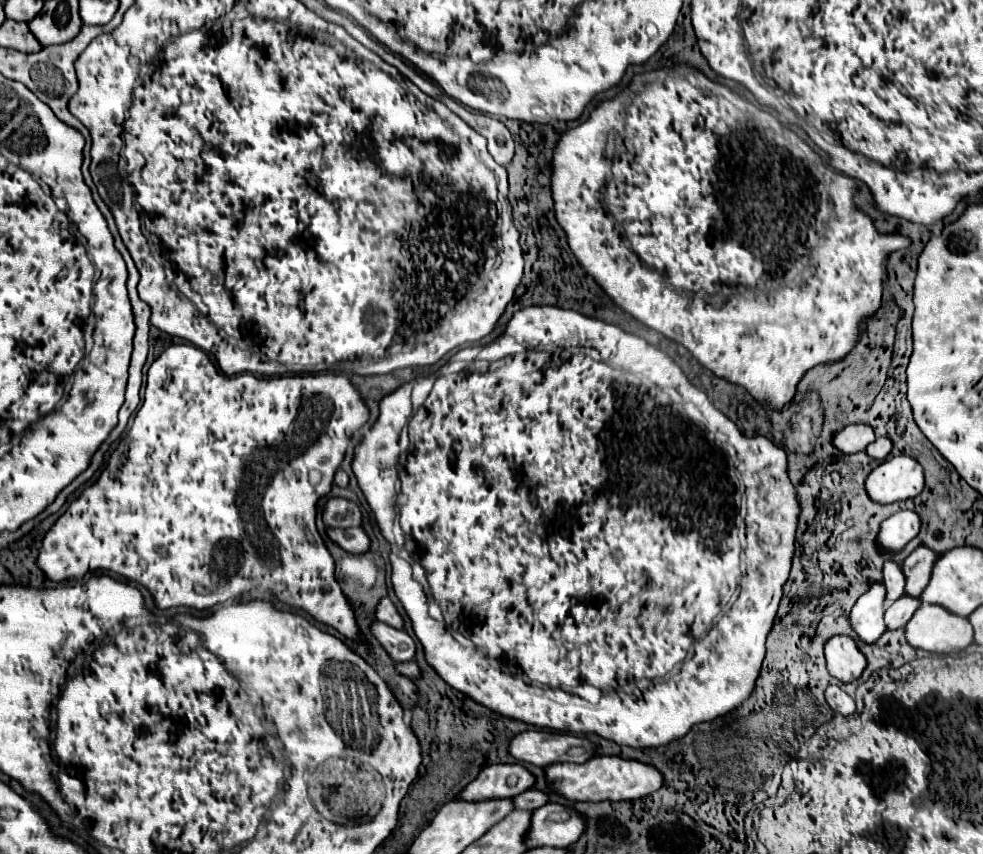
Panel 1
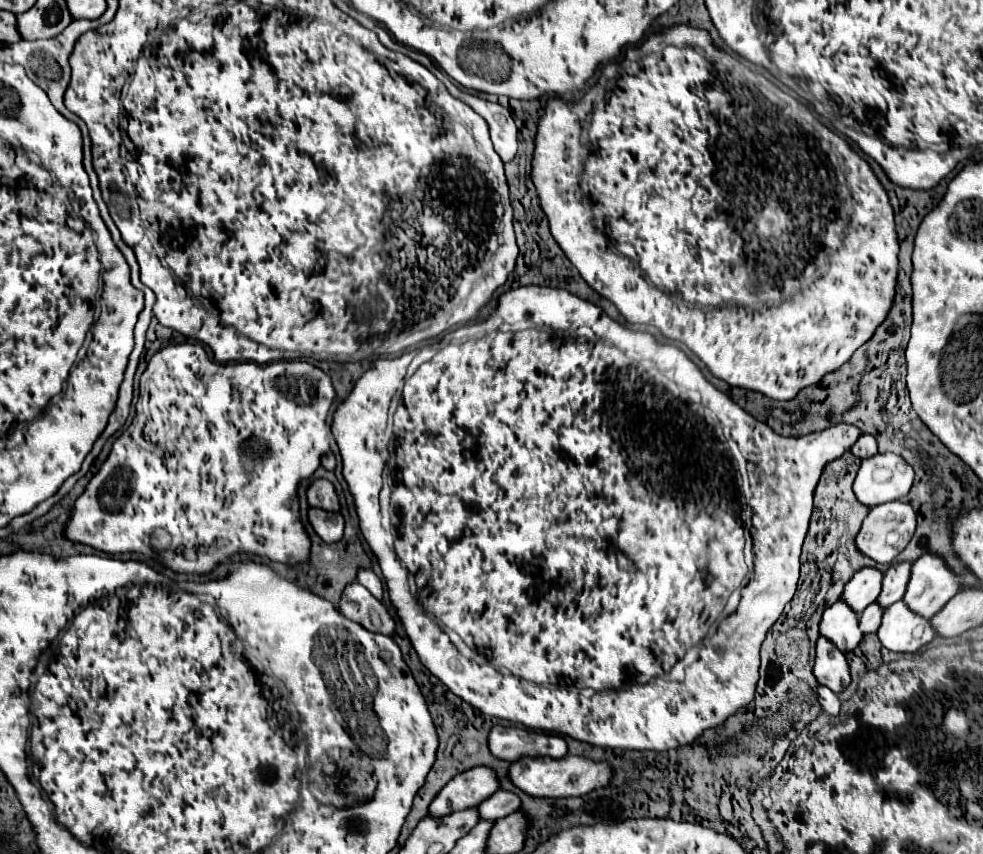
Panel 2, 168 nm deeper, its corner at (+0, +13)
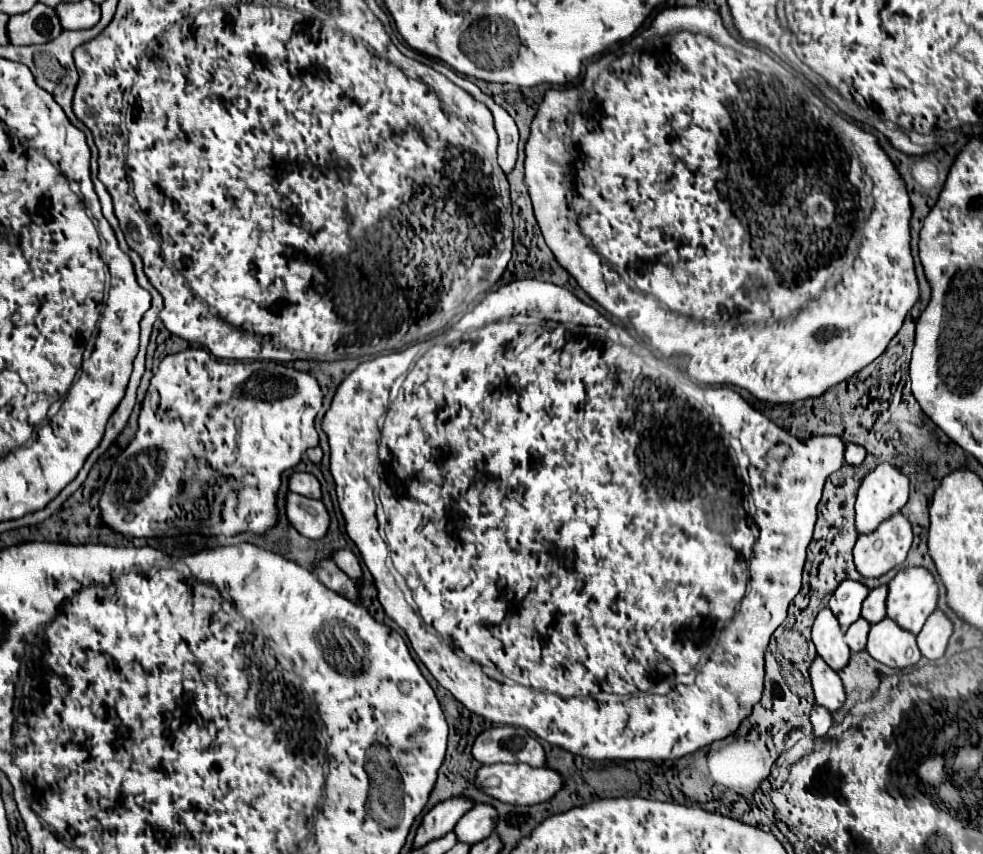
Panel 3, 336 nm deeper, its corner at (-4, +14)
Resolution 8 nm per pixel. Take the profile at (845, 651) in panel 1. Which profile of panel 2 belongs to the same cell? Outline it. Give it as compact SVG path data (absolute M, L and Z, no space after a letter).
M820 637L816 643L814 675L820 685L826 685L836 693L850 685L850 663L846 663L846 655L834 649L834 643L830 645L826 637Z

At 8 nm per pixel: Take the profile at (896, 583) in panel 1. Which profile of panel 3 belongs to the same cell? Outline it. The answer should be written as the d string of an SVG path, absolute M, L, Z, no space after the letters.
M844 580L838 586L838 590L830 596L828 608L838 618L842 630L846 630L852 622L856 622L860 618L860 608L862 608L862 602L868 596L868 592L870 590L862 582Z

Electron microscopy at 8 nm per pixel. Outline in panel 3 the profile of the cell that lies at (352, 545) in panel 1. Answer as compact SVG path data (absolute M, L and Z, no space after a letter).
M294 492L286 494L286 518L306 538L324 538L330 516L320 500L312 500Z

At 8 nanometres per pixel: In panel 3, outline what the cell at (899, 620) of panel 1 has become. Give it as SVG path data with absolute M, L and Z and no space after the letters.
M856 620L844 634L846 638L846 644L850 646L852 652L858 652L858 650L864 650L866 646L866 638L868 638L868 630L870 630L870 624L866 620Z

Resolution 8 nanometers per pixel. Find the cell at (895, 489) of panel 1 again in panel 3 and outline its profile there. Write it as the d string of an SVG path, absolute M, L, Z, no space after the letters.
M878 464L862 482L856 498L856 532L872 534L908 502L908 478L892 464Z

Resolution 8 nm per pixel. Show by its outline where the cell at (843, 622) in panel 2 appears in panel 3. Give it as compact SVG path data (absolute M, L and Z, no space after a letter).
M828 608L816 616L812 626L812 642L818 656L822 656L822 660L836 672L840 672L852 656L850 648L844 642L844 632Z

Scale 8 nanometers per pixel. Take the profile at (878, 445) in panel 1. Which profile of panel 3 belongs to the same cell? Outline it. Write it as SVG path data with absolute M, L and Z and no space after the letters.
M846 444L846 454L844 454L844 462L850 466L858 466L862 464L862 460L866 458L866 450L858 444Z

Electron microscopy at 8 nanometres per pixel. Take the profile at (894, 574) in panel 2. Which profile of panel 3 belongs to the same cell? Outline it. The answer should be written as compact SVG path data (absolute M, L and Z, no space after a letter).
M886 586L874 588L866 602L862 604L862 612L860 616L870 622L870 624L878 624L882 618L886 618Z

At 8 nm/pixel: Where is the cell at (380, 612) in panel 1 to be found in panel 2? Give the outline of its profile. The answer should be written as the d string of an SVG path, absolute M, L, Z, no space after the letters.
M360 569L360 571L358 571L358 583L364 585L364 587L366 587L366 589L376 597L376 599L382 601L384 587L382 587L380 577L378 577L374 571L370 571L370 569Z

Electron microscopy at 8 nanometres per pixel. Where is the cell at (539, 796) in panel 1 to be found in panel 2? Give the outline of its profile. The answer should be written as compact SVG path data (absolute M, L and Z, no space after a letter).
M496 791L492 797L488 797L484 803L478 805L482 819L502 819L510 815L512 811L518 811L520 797L512 791Z

